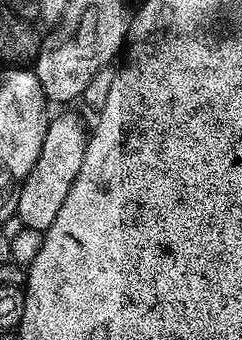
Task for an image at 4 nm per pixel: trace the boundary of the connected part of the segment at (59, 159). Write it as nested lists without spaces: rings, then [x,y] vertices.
[[[66,110],[63,116],[49,121],[44,134],[44,146],[40,146],[40,158],[36,158],[36,166],[22,183],[18,199],[17,223],[23,228],[31,228],[45,233],[56,222],[56,214],[64,206],[64,200],[72,190],[72,184],[80,174],[80,166],[84,166],[84,150],[88,139],[88,128],[76,113]]]

